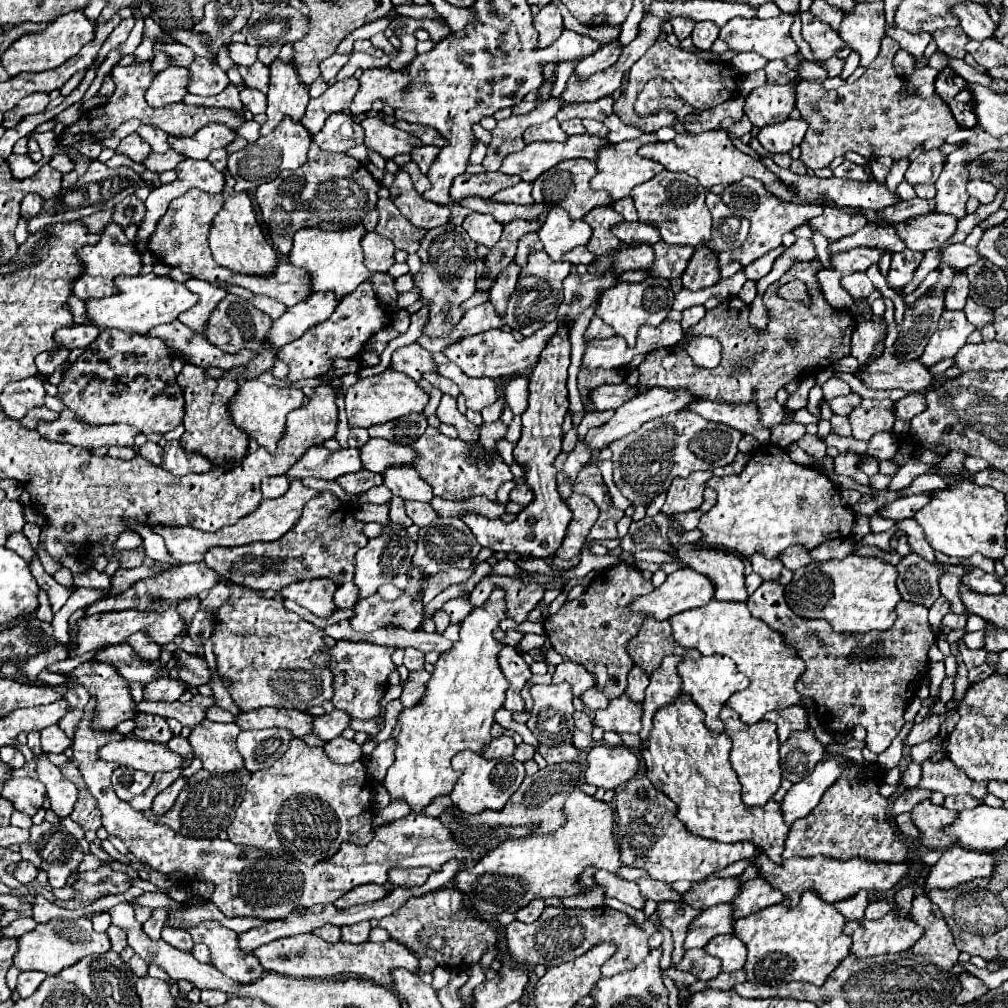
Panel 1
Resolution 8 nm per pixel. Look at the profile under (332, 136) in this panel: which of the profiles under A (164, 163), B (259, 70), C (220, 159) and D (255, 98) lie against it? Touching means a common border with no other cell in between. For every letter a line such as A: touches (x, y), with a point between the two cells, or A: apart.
A: apart
B: apart
C: apart
D: apart

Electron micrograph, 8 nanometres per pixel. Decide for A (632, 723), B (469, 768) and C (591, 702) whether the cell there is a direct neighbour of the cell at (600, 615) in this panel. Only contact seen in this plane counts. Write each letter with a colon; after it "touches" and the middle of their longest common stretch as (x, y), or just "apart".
A: touches (616, 696)
B: apart
C: touches (601, 692)

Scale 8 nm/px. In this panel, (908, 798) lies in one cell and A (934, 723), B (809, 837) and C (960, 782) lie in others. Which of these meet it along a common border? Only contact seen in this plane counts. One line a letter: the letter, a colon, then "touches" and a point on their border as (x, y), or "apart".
A: apart
B: touches (889, 811)
C: touches (924, 788)

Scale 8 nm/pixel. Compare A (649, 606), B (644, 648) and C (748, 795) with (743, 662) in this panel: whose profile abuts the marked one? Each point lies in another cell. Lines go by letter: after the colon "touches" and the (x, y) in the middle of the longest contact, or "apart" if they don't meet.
A: touches (691, 608)
B: touches (680, 643)
C: touches (740, 717)

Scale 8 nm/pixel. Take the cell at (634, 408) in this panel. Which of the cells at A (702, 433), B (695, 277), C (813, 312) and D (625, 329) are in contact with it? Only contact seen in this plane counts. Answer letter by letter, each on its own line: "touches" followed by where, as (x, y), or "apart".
A: touches (644, 423)
B: apart
C: touches (676, 388)
D: apart

